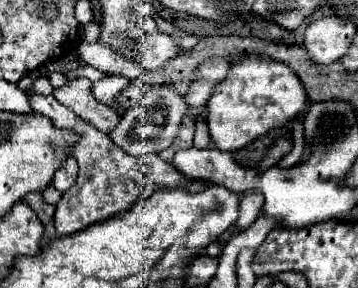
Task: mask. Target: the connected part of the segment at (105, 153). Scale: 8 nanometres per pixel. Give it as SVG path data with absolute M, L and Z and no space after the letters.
M31 96L29 102L31 102L33 110L37 114L45 114L53 122L53 126L57 126L61 130L73 130L75 134L81 136L77 140L77 146L73 146L73 154L71 154L79 162L79 178L77 178L73 190L67 190L61 196L61 200L57 202L55 216L53 216L57 236L79 232L95 222L121 214L121 212L129 210L129 206L133 206L139 198L153 194L157 188L183 188L185 186L185 190L195 192L195 190L203 190L207 186L205 182L187 180L185 176L177 174L177 170L171 164L163 162L157 154L147 154L143 158L125 154L107 138L107 134L103 134L89 122L81 120L75 112L71 112L69 108L59 104L53 96Z

